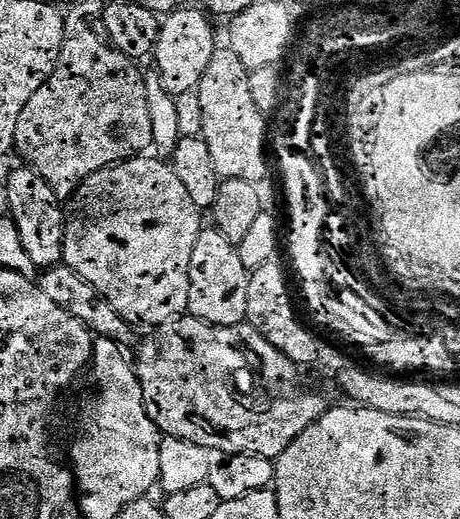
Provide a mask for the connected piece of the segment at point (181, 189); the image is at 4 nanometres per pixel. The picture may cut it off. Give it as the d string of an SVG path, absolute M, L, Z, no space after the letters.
M134 156L124 160L118 160L111 166L104 166L99 172L95 172L90 178L85 179L77 188L77 193L71 199L71 209L67 214L65 223L64 242L64 265L70 266L79 276L90 282L110 304L123 316L126 322L138 324L142 322L145 326L164 327L166 324L182 317L189 309L189 265L191 264L191 252L195 248L195 240L201 235L203 223L201 223L202 211L191 200L188 190L178 172L168 161L160 157Z

